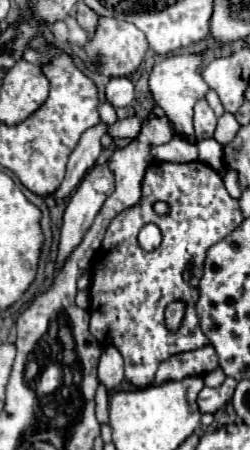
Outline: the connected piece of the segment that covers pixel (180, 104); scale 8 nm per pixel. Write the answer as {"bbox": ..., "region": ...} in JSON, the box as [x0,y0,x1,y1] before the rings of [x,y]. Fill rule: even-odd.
{"bbox":[149,54,209,138],"region":[[[195,54],[167,56],[159,64],[153,66],[153,72],[149,78],[149,86],[151,86],[157,106],[161,106],[165,110],[165,116],[175,124],[175,132],[187,138],[193,138],[193,130],[191,130],[193,128],[193,122],[191,122],[193,106],[197,100],[205,98],[205,94],[209,92],[209,86],[201,80],[199,64],[201,64],[201,56],[195,56]]]}

